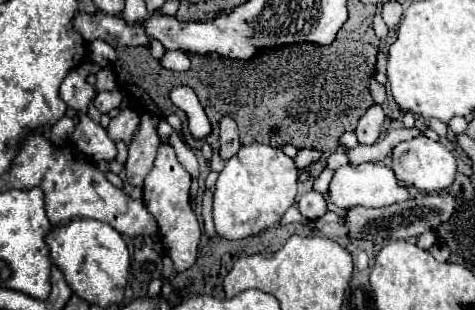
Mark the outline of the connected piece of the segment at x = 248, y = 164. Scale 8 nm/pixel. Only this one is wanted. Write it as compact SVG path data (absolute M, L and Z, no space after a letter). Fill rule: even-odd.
M262 143L240 147L240 151L226 161L214 189L214 225L224 239L236 241L258 235L280 223L282 215L294 205L298 193L298 169L290 157L278 149Z

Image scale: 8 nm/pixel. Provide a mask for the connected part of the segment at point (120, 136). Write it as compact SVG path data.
M124 107L108 125L108 135L112 141L124 141L124 143L130 143L130 139L134 137L136 129L140 125L140 115L130 109L130 107Z

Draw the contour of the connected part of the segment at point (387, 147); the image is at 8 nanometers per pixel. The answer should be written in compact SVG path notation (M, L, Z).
M412 127L412 129L390 129L382 139L378 139L374 145L356 145L352 149L346 151L348 155L348 163L350 165L360 165L360 163L378 163L378 161L384 161L386 157L390 157L392 149L402 143L402 141L408 141L408 139L414 139L418 135L422 135L424 131L418 129L418 127Z

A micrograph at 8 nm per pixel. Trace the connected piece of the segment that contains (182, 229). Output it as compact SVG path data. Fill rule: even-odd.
M162 143L158 147L158 155L154 161L152 171L148 173L144 181L144 203L150 215L158 223L158 235L162 241L162 247L166 255L174 261L176 271L186 271L196 261L196 251L200 245L202 229L196 219L196 213L190 207L190 173L182 167L182 163L176 159L176 151L170 143Z

